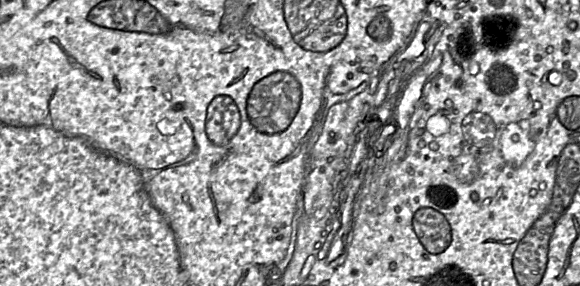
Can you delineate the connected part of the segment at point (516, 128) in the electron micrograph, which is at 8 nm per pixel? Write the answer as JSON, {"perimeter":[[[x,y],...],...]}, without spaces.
{"perimeter":[[[511,124],[504,129],[500,150],[505,161],[511,166],[521,166],[533,148],[534,142],[523,126]]]}

